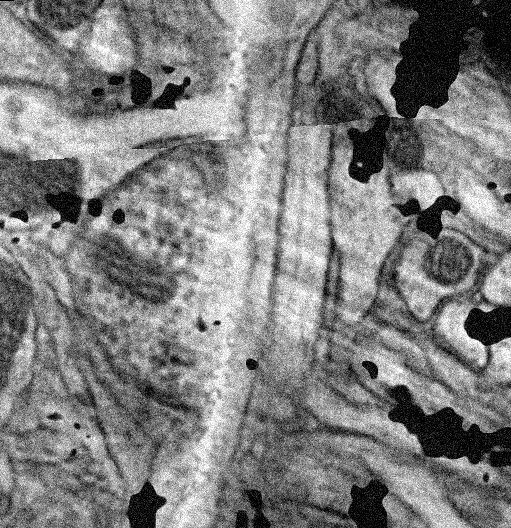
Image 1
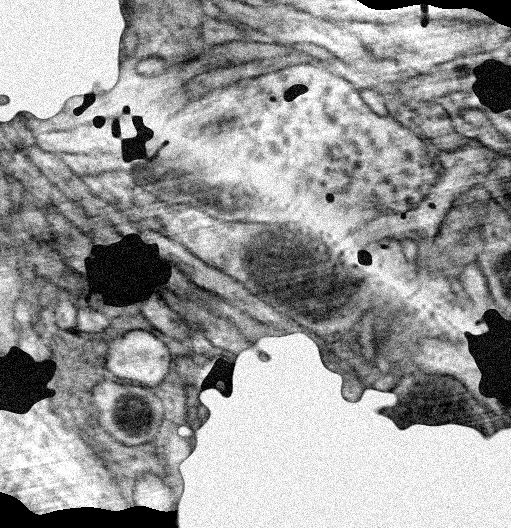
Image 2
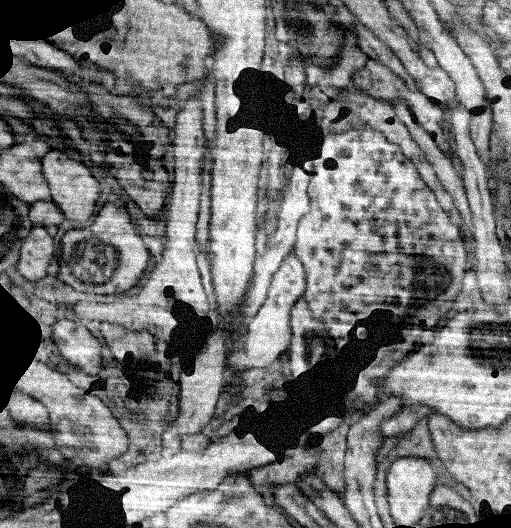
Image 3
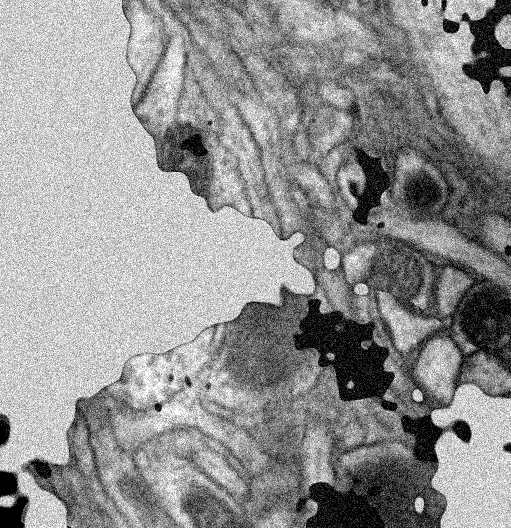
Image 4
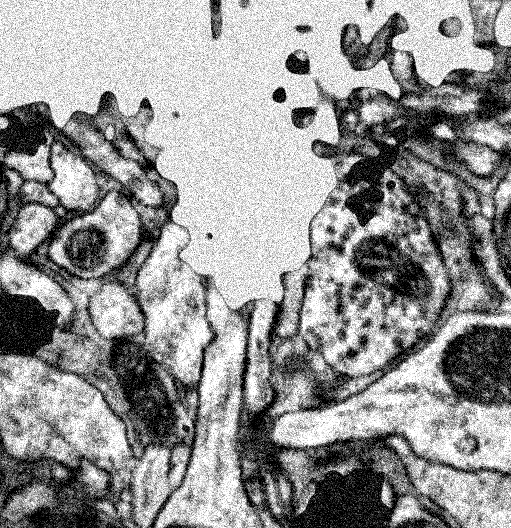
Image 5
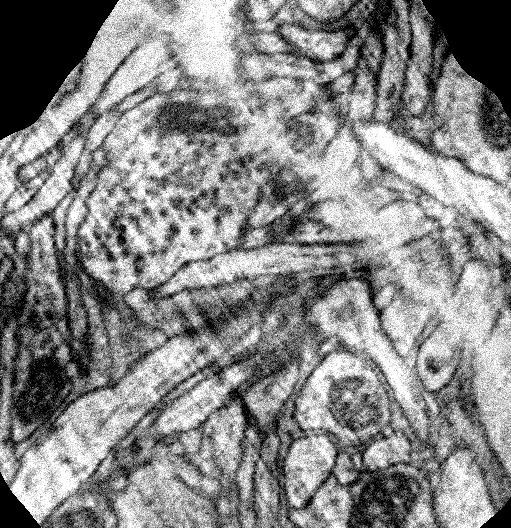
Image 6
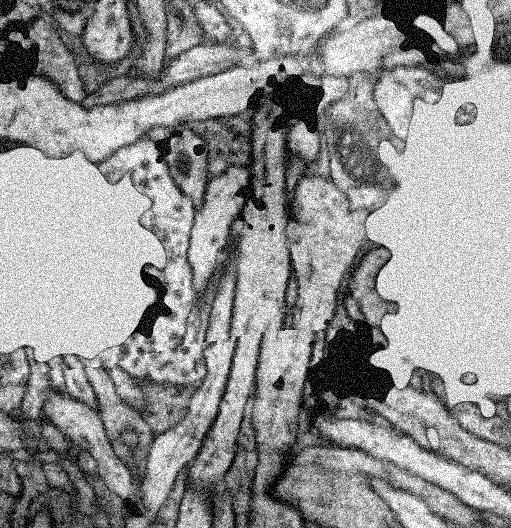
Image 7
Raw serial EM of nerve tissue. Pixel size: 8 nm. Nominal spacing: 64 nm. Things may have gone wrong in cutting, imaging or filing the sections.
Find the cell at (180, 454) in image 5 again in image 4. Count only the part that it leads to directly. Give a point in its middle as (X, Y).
(335, 93)

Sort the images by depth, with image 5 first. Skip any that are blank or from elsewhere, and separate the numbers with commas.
5, 1, 7, 3, 6, 4, 2

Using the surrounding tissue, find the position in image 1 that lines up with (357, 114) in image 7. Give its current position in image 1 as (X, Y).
(355, 102)

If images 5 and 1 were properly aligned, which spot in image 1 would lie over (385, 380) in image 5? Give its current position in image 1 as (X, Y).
(142, 162)

